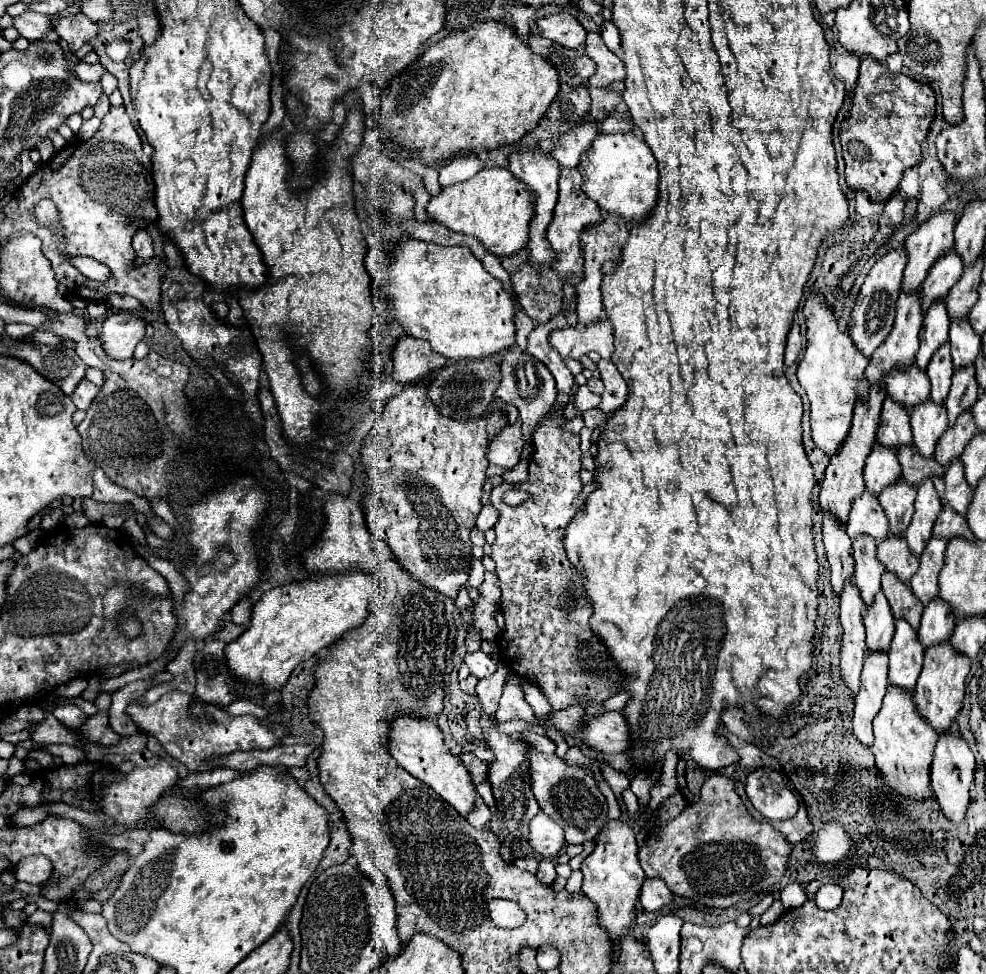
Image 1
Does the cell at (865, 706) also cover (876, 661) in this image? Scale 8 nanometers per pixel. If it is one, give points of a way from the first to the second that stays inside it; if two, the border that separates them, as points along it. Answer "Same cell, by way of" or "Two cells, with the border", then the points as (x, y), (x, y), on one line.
Same cell, by way of (872, 694)

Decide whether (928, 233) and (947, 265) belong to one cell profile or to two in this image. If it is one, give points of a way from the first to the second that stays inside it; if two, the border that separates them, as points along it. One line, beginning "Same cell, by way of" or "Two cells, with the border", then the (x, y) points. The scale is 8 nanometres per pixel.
Two cells, with the border (920, 290), (932, 266), (954, 247)

